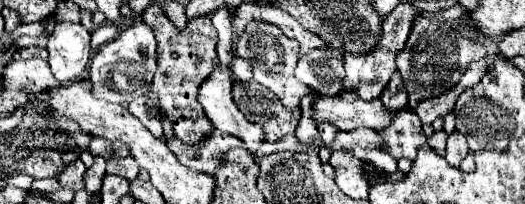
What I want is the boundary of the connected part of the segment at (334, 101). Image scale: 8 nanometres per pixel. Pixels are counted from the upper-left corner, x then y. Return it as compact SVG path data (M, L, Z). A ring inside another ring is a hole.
M347 91L337 97L317 97L313 101L315 123L333 123L339 131L355 131L357 127L385 129L391 125L395 111L387 111L379 99L365 101L357 93Z

